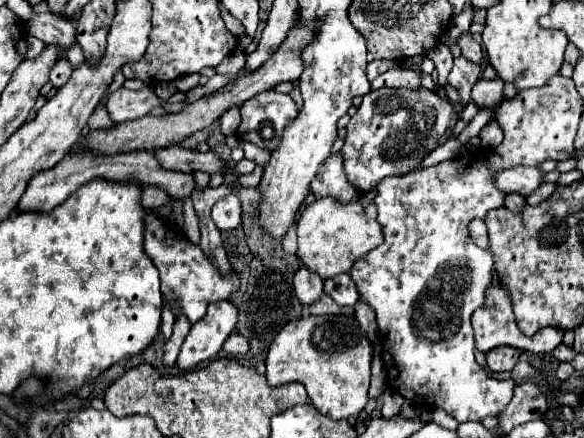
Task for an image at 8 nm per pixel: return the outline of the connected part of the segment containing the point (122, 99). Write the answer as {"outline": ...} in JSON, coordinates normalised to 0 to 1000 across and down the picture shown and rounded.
{"outline":[[[209,199],[195,212],[188,212],[185,231],[182,231],[182,249],[195,281],[247,267],[271,240],[274,240],[274,226],[267,221],[267,212],[257,199],[247,199],[240,208],[219,208]]]}

